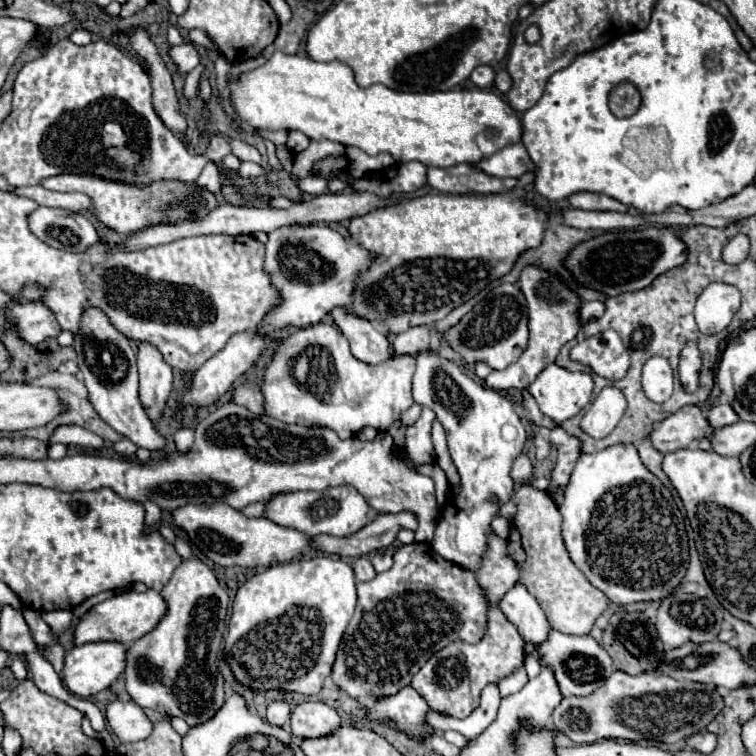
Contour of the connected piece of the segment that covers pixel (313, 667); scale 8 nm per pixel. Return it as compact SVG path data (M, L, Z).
M339 557L295 559L283 565L271 565L267 571L247 579L235 595L231 625L225 637L225 657L237 681L257 691L283 689L303 695L317 695L323 679L331 675L331 665L335 661L335 653L345 627L353 617L355 603L355 573L351 565Z

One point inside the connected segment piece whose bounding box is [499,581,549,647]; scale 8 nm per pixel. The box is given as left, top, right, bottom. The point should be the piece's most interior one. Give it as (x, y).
(519, 606)

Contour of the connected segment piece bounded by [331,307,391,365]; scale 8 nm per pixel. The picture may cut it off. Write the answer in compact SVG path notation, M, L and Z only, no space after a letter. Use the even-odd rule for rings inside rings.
M335 307L331 311L335 323L349 339L351 353L367 365L379 365L391 357L391 347L387 335L383 335L371 321L347 313L345 307Z

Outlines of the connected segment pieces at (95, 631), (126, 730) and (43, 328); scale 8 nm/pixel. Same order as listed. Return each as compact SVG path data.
M147 589L145 593L125 591L119 595L113 595L111 599L97 603L83 617L79 617L73 633L75 645L97 643L97 641L119 641L123 645L131 645L135 639L149 633L163 615L165 615L165 601L153 589Z
M111 701L105 711L107 723L123 743L141 741L151 735L153 723L133 701Z
M43 303L13 305L13 309L5 309L3 315L7 325L13 325L13 329L21 333L21 339L29 341L29 345L39 345L49 337L55 339L61 331L53 313Z

